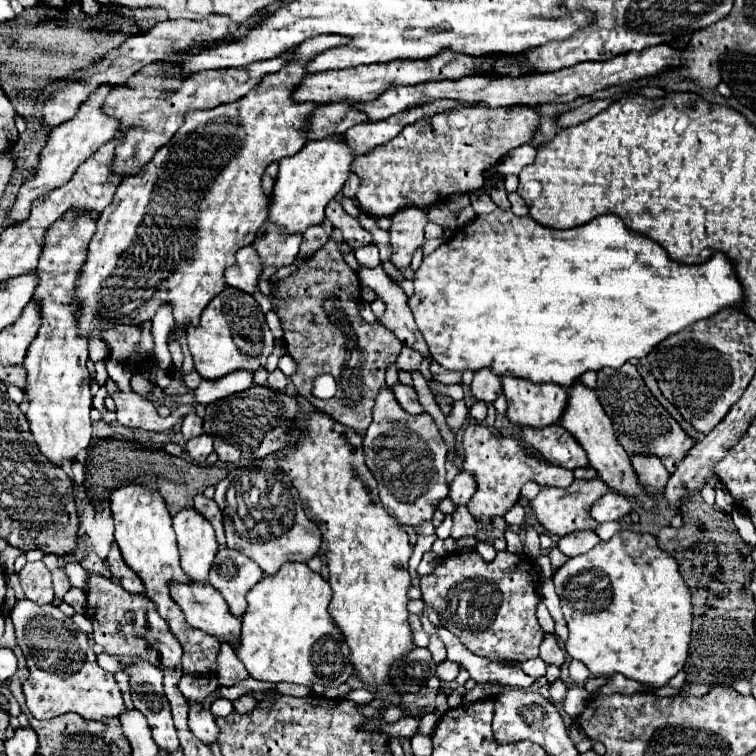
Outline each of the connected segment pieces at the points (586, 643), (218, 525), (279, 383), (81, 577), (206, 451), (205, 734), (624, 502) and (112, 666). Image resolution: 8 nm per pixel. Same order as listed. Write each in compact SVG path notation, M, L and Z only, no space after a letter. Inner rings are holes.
M624 529L610 541L600 541L588 553L570 557L554 573L552 581L570 631L566 651L572 659L582 661L594 677L622 673L628 679L662 687L684 667L692 633L690 591L678 571L676 559L660 549L654 535Z
M200 493L200 495L196 495L196 497L194 497L194 509L196 509L198 513L202 513L202 515L212 523L212 527L214 527L214 531L216 531L216 537L218 537L220 545L224 545L222 511L218 509L218 505L216 505L212 499L208 499L208 497L204 497L204 495Z
M274 369L270 375L268 375L268 381L266 381L266 385L270 387L270 389L276 389L276 391L284 391L284 387L288 385L288 377L280 371L280 369Z
M66 563L66 565L62 565L62 569L66 571L66 575L68 575L68 579L70 579L70 583L74 587L84 589L84 585L86 585L86 571L82 569L80 563Z
M202 433L190 441L186 441L184 451L198 463L206 461L206 457L212 453L212 437L208 433Z
M190 701L190 713L188 713L188 727L190 731L206 745L212 745L218 741L220 729L216 725L216 719L210 711L206 711L200 703Z
M608 491L602 499L598 499L598 503L594 503L592 517L598 523L606 523L606 521L618 521L620 517L624 517L630 511L632 511L632 501L626 495Z
M100 653L100 655L98 655L98 665L100 665L102 669L110 671L110 673L116 673L116 671L122 669L120 663L118 663L118 659L112 657L112 655L106 655L106 653Z

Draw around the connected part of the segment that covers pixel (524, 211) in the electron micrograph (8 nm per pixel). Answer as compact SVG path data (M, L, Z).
M508 193L508 199L512 203L512 213L514 215L528 215L528 205L524 203L524 199L518 193Z

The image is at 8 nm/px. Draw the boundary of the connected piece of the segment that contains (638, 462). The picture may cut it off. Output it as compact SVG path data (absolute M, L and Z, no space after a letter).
M648 455L648 457L634 457L632 459L632 467L638 475L638 481L644 485L644 487L652 487L656 491L664 491L666 487L666 481L670 477L670 473L666 471L666 467L662 467L662 461L660 459L654 459L654 455Z

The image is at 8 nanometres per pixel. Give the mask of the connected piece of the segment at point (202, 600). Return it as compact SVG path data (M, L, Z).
M190 581L190 583L172 583L170 585L170 595L180 605L180 609L186 615L186 621L192 627L196 627L196 629L200 629L200 631L204 631L204 633L220 639L220 641L226 641L232 647L238 647L242 623L240 623L238 617L234 617L228 611L226 601L222 599L222 595L210 583L206 583L206 585L204 583L194 583L194 581Z

